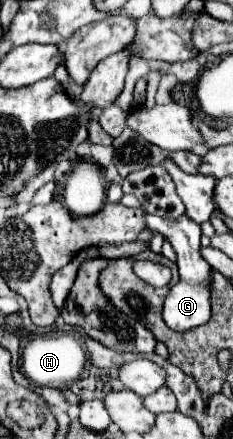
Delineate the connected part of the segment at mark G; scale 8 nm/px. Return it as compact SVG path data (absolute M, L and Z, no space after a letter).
M147 215L147 227L163 233L167 237L167 241L173 245L173 249L177 253L179 275L181 275L181 281L175 287L171 287L171 291L165 299L163 321L167 323L169 329L179 331L179 333L189 331L189 329L199 327L199 325L205 325L209 321L209 315L211 315L211 307L209 307L209 273L211 273L211 267L199 255L199 247L201 247L199 225L193 223L193 219L189 219L187 215L181 215L177 219L173 219L173 217L161 219L159 215Z

